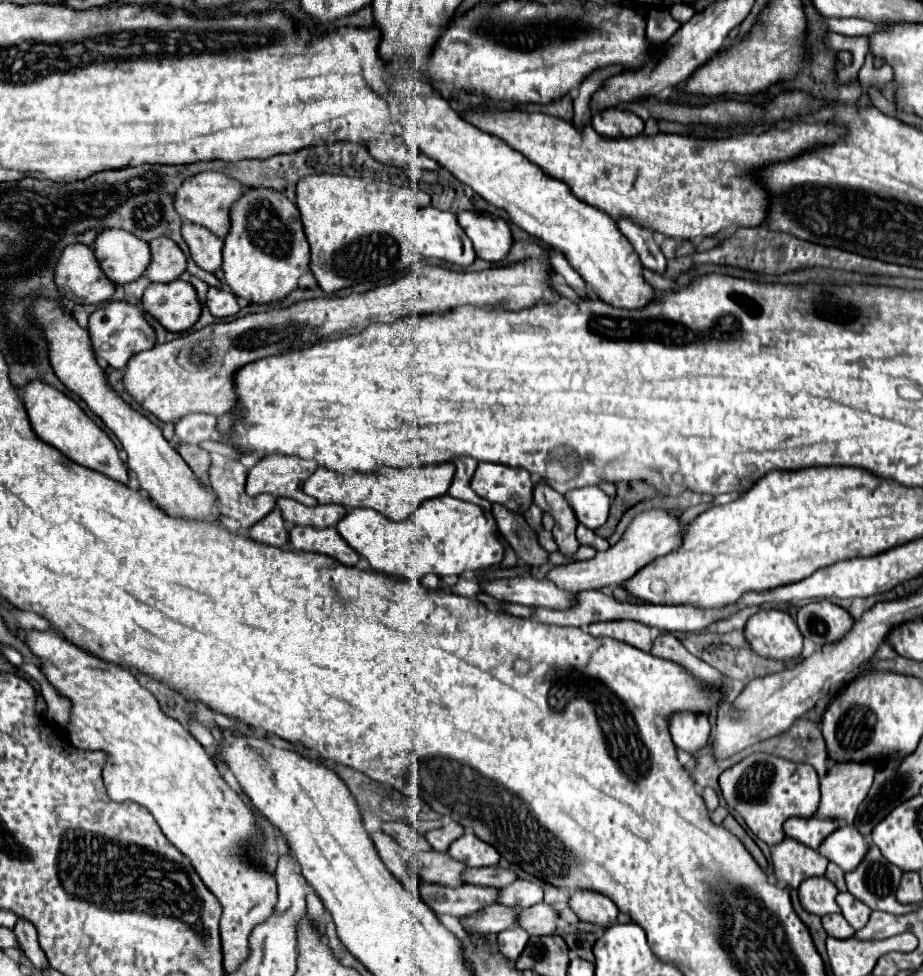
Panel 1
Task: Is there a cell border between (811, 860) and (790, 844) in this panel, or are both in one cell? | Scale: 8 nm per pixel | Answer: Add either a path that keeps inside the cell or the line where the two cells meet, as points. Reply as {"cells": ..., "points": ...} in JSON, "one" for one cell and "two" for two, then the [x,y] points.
{"cells":"one","points":[[804,865],[787,855]]}

